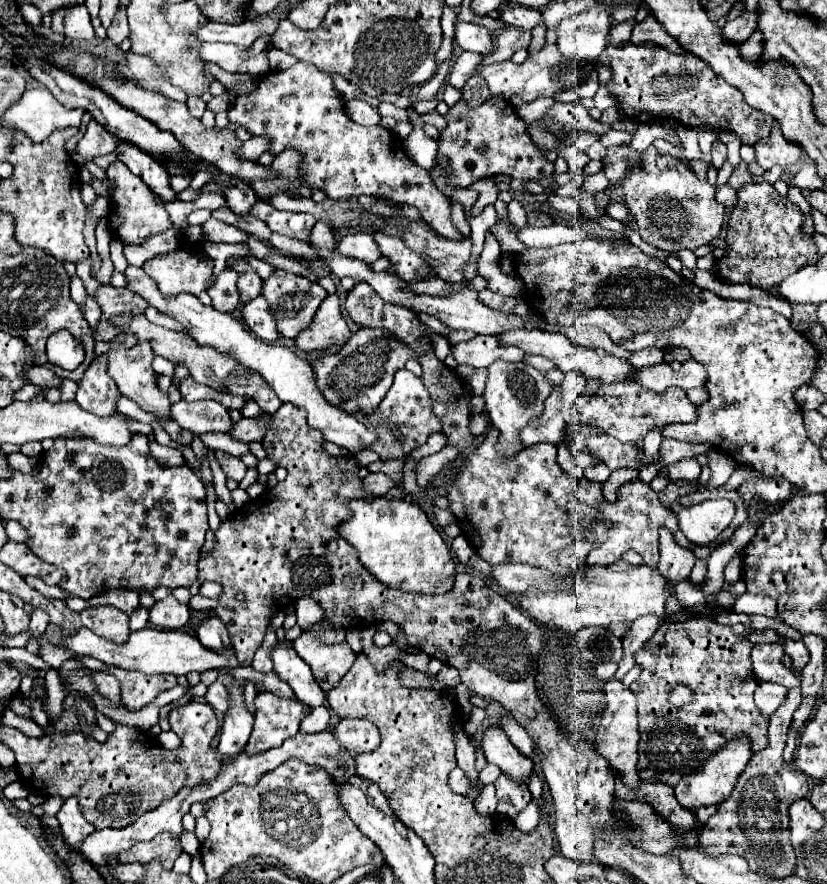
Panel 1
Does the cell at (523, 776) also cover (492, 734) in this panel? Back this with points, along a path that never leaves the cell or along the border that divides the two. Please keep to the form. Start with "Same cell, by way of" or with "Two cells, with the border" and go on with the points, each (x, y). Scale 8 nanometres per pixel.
Same cell, by way of (499, 758)

